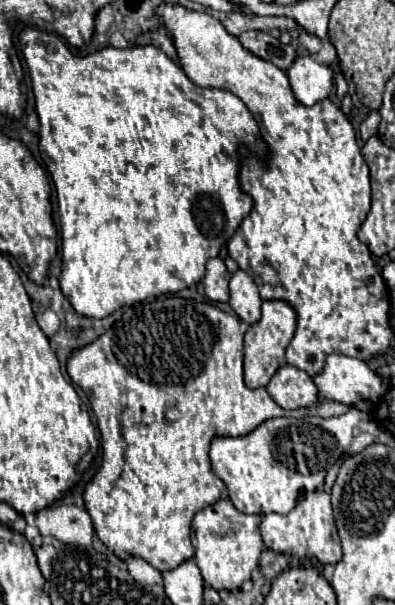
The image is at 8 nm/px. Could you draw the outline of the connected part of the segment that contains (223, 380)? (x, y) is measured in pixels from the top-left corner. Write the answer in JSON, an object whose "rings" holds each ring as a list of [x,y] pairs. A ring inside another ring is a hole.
{"rings":[[[159,296],[151,302],[125,308],[123,316],[115,320],[103,336],[71,352],[67,372],[71,380],[89,394],[101,432],[101,464],[83,490],[85,508],[93,518],[95,534],[115,556],[139,556],[161,572],[193,556],[191,518],[197,510],[217,502],[225,490],[209,460],[213,436],[243,436],[255,430],[263,420],[281,416],[339,416],[351,407],[322,399],[307,408],[285,411],[273,402],[265,388],[247,388],[243,382],[243,334],[239,318],[207,302],[179,296]],[[139,430],[141,438],[151,440],[151,446],[139,448]]]}

